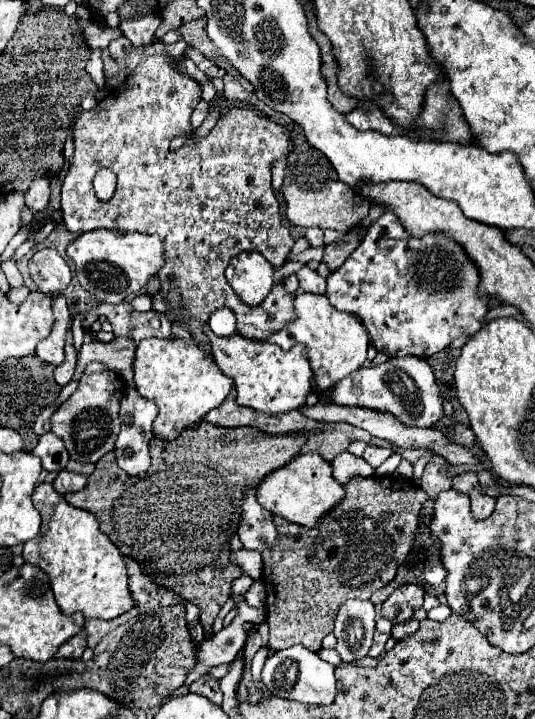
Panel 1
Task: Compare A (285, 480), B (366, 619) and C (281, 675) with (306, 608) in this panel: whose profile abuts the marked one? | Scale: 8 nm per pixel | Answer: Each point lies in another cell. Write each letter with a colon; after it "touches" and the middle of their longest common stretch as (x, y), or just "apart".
A: touches (320, 518)
B: touches (341, 603)
C: touches (293, 645)

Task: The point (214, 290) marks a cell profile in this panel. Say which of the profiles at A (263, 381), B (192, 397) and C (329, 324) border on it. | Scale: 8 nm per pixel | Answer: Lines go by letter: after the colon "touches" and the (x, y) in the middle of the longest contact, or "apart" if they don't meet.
A: touches (208, 337)
B: touches (200, 347)
C: touches (290, 322)

